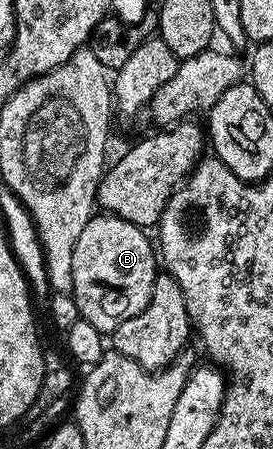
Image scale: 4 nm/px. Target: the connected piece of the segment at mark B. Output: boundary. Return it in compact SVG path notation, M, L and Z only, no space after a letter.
M95 213L76 240L76 249L72 249L72 294L79 316L92 321L104 333L112 333L150 303L156 274L156 247L151 236L149 239L146 235L149 234L132 225L132 221Z

